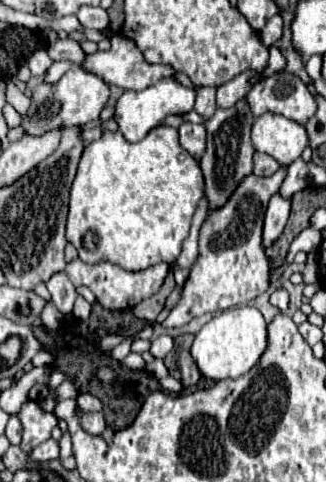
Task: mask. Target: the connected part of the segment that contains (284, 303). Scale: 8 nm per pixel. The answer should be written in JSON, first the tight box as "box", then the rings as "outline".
{"box":[270,289,288,311],"outline":[[[276,289],[272,295],[270,295],[270,303],[276,305],[280,311],[286,311],[288,307],[288,293],[284,289]]]}

